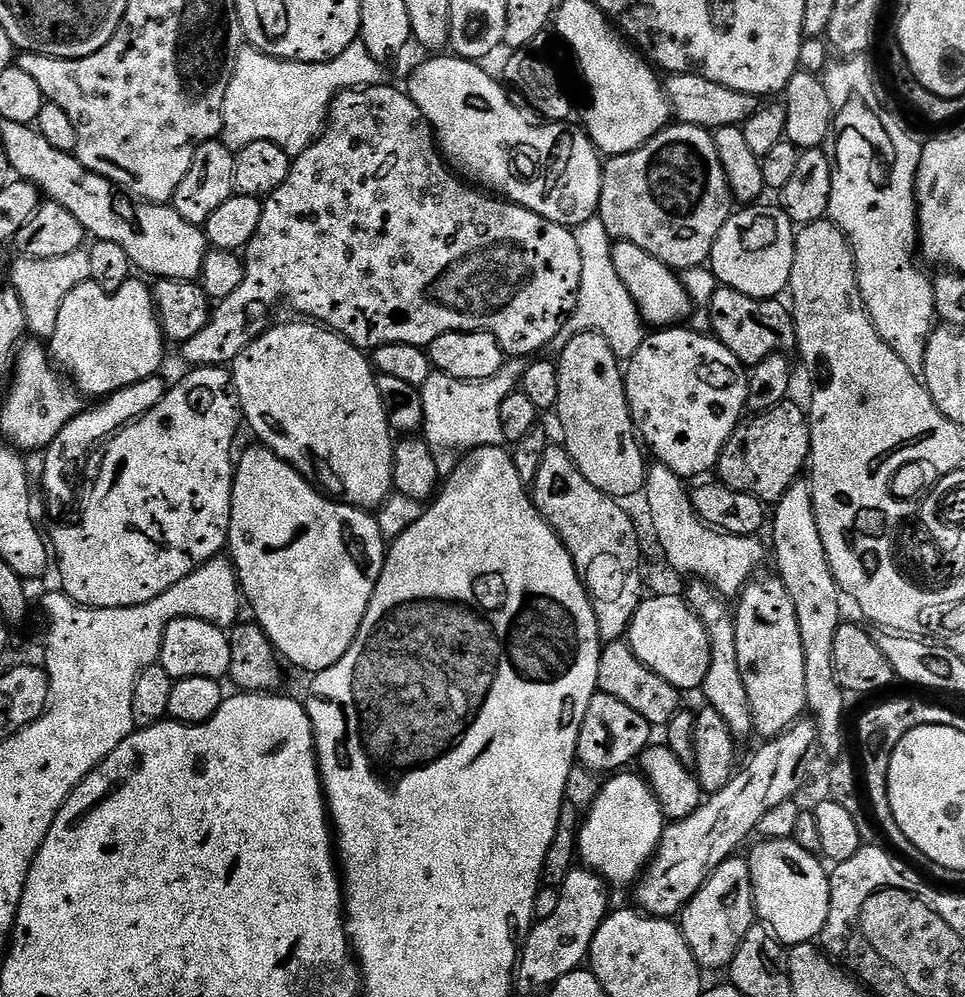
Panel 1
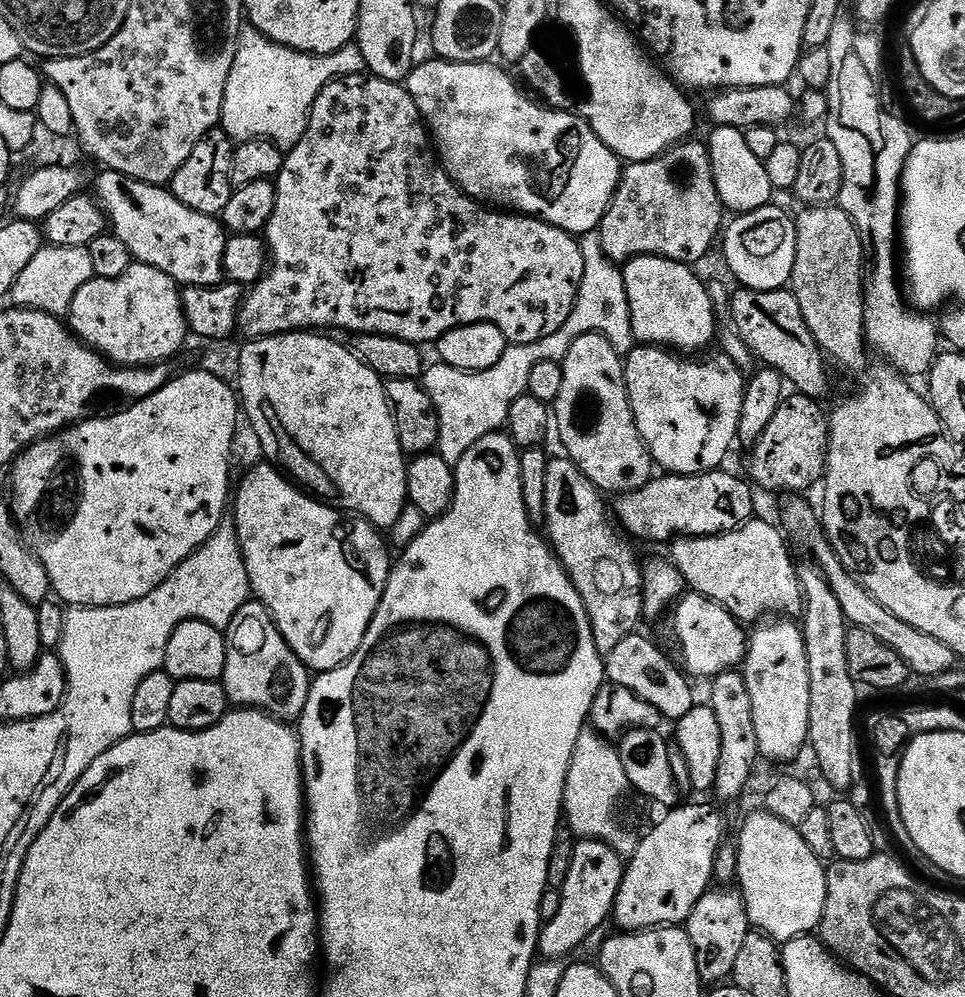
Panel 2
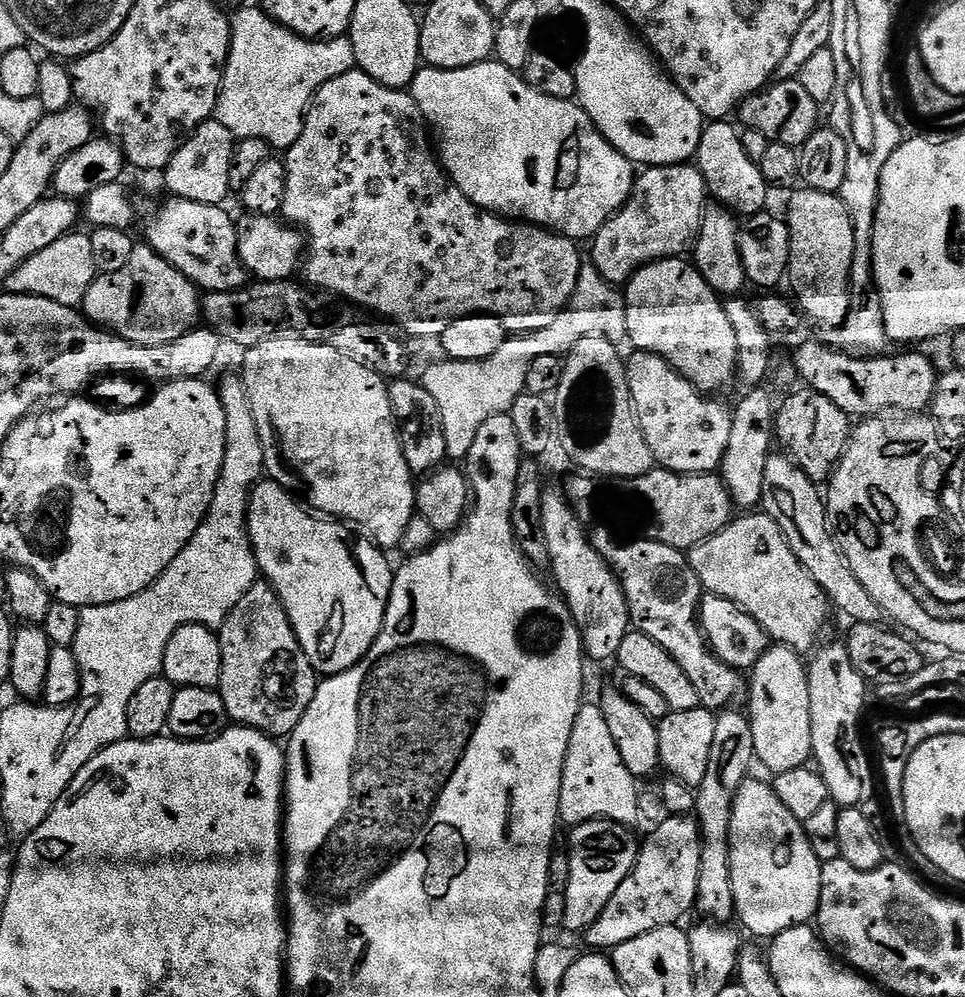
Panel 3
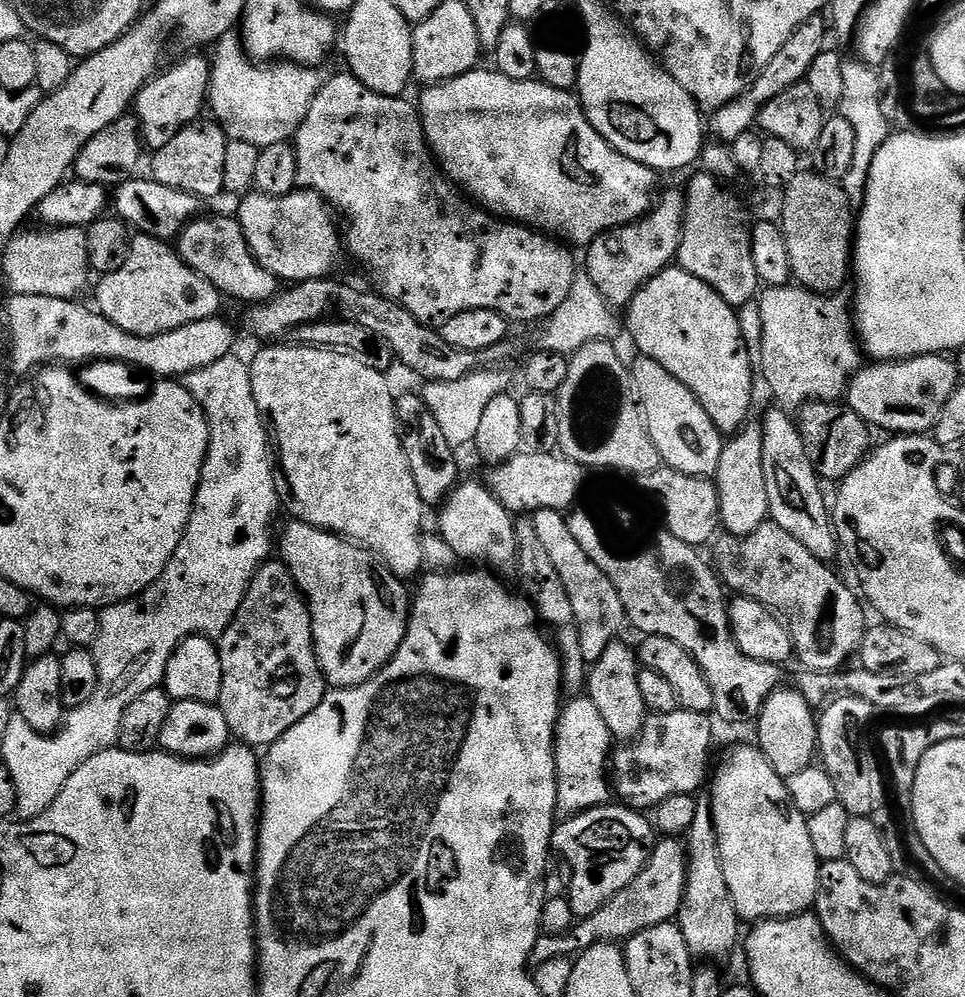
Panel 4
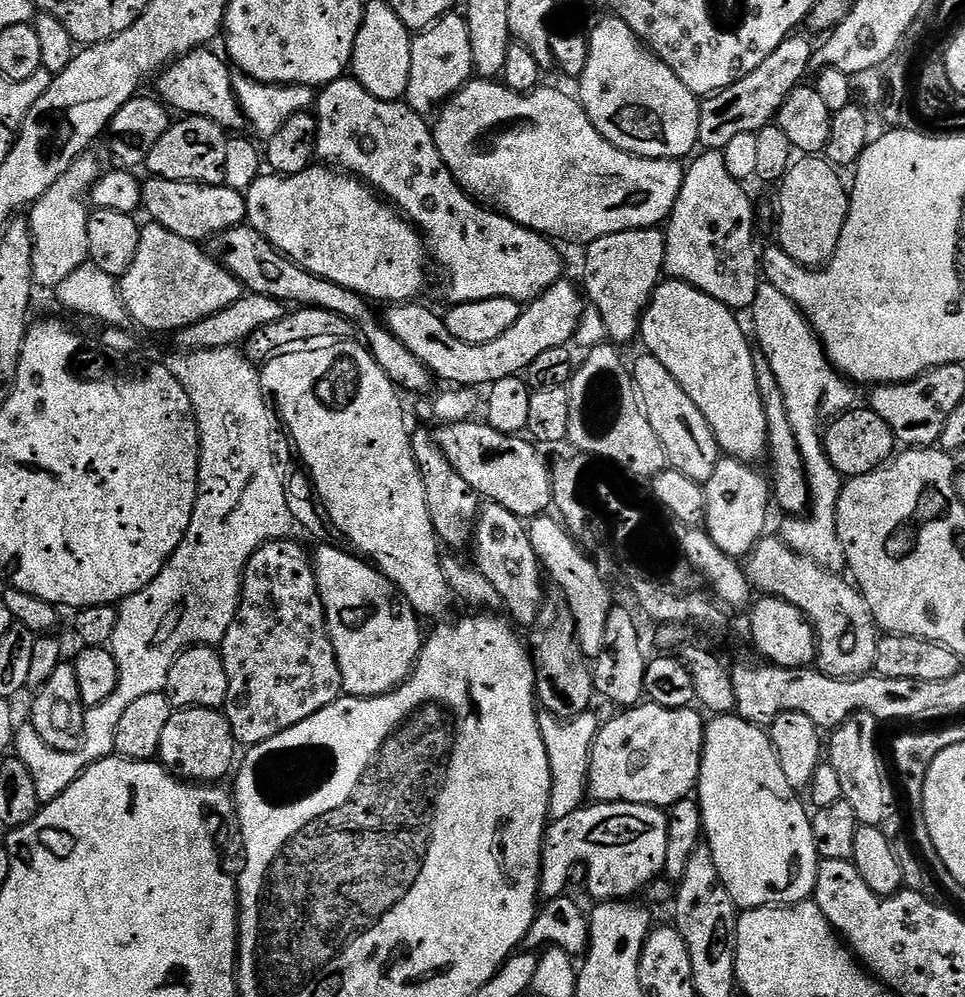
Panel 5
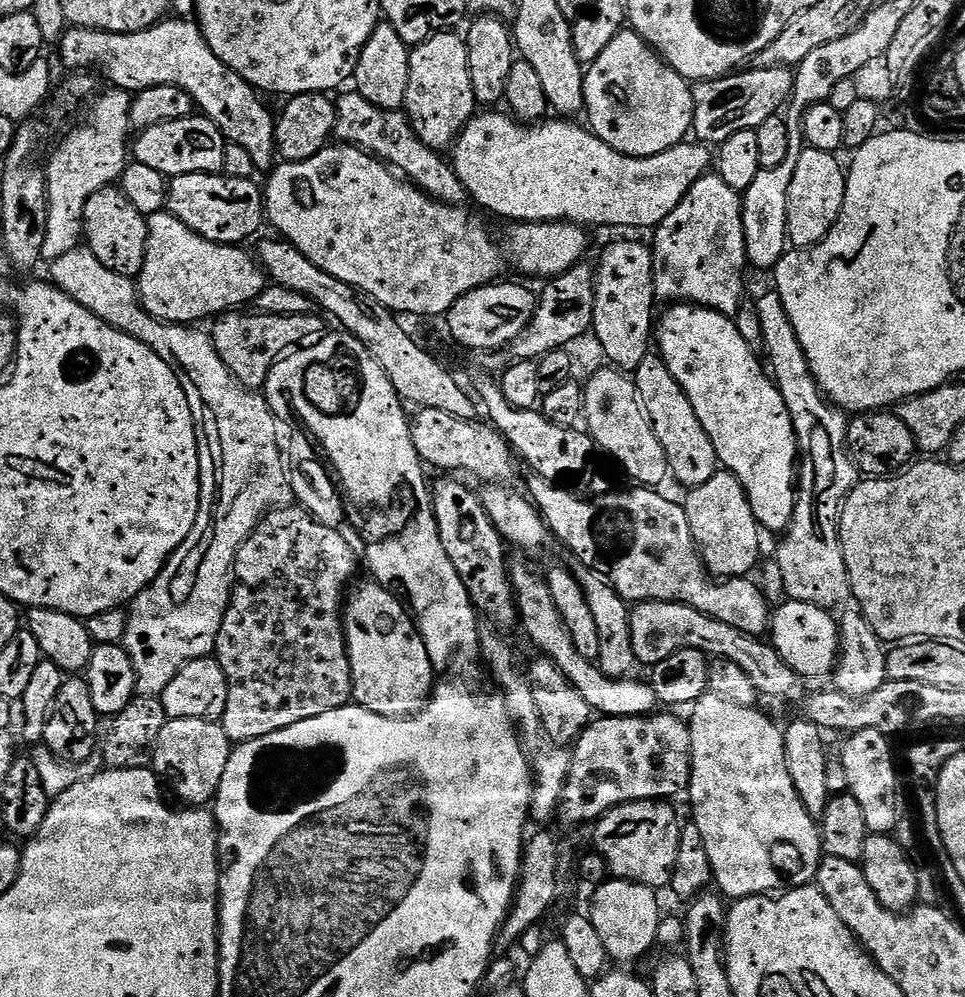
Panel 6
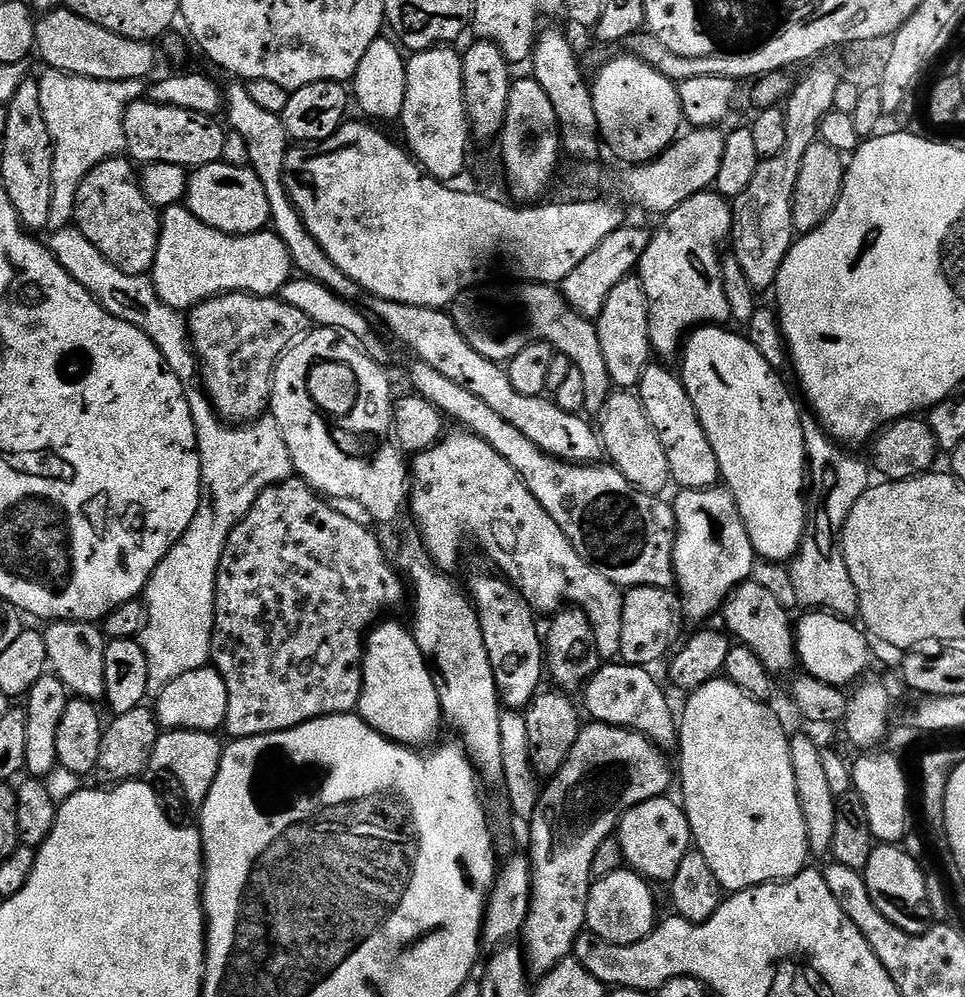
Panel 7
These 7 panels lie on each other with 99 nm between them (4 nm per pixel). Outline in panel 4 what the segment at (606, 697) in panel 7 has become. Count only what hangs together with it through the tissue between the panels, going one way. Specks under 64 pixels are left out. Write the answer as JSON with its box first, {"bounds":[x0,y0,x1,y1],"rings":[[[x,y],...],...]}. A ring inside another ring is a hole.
{"bounds":[439,479,516,569],"rings":[[[461,479],[452,489],[447,500],[439,505],[440,533],[439,539],[450,545],[450,550],[461,561],[477,560],[477,565],[489,569],[511,569],[516,563],[516,543],[514,542],[514,526],[516,520],[513,513],[502,506],[502,502],[492,493],[487,483],[479,484],[476,480]]]}

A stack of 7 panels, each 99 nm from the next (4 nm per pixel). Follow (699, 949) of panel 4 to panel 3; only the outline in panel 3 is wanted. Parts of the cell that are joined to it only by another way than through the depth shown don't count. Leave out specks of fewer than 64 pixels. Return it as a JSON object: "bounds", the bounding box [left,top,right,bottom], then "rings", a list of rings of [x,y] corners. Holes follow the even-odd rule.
{"bounds":[694,710,755,922],"rings":[[[725,710],[719,713],[714,726],[714,746],[710,746],[710,766],[706,766],[706,778],[702,778],[700,787],[695,789],[696,809],[694,811],[694,819],[700,825],[700,861],[698,862],[698,894],[695,911],[704,915],[701,917],[711,918],[716,922],[731,921],[736,914],[734,886],[730,878],[730,818],[734,798],[745,780],[749,779],[751,772],[748,771],[751,770],[752,764],[754,768],[755,760],[754,730],[750,726],[747,715],[740,710]]]}

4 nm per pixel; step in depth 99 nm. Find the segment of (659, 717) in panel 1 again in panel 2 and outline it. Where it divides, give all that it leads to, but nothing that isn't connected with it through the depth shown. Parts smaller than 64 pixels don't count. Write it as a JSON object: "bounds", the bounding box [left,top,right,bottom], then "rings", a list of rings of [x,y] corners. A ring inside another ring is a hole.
{"bounds":[604,635,698,722],"rings":[[[640,635],[622,638],[622,642],[614,646],[614,650],[606,653],[604,670],[607,679],[613,684],[634,690],[640,698],[650,702],[665,721],[678,722],[686,714],[690,714],[692,708],[697,707],[698,700],[692,693],[693,681],[686,675],[685,669],[673,657],[672,661],[650,637]]]}

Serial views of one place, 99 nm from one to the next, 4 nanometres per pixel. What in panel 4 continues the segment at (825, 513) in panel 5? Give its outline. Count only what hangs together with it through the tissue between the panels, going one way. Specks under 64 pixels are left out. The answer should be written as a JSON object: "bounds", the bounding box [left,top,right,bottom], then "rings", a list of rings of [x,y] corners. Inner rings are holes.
{"bounds":[756,284,864,406],"rings":[[[787,284],[787,285],[769,285],[765,287],[758,296],[756,307],[758,306],[758,316],[760,318],[760,360],[758,356],[758,366],[764,370],[764,380],[768,383],[768,388],[772,391],[773,401],[780,402],[780,399],[785,396],[790,403],[795,406],[803,406],[809,401],[823,400],[823,401],[843,401],[848,391],[848,383],[852,377],[859,372],[863,366],[864,352],[859,343],[857,333],[855,331],[854,321],[854,303],[855,303],[855,287],[850,284],[845,284],[838,288],[833,293],[816,293],[811,289],[806,289],[801,285]]]}

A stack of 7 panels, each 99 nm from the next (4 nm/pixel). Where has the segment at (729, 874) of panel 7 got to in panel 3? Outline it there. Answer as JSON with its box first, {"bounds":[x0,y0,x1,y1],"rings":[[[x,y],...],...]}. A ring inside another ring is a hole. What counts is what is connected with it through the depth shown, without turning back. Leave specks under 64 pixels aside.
{"bounds":[730,778,822,938],"rings":[[[749,778],[745,780],[734,798],[732,817],[730,818],[730,878],[734,886],[735,919],[737,921],[741,920],[744,923],[745,929],[743,928],[743,931],[745,933],[748,931],[753,932],[756,936],[771,938],[799,924],[808,924],[809,922],[815,921],[818,902],[820,901],[820,891],[822,890],[822,865],[806,838],[803,823],[798,818],[794,818],[794,814],[790,814],[790,810],[786,810],[786,806],[782,806],[782,802],[778,800],[778,794],[773,790],[771,783],[765,782],[763,784],[760,780]]]}

